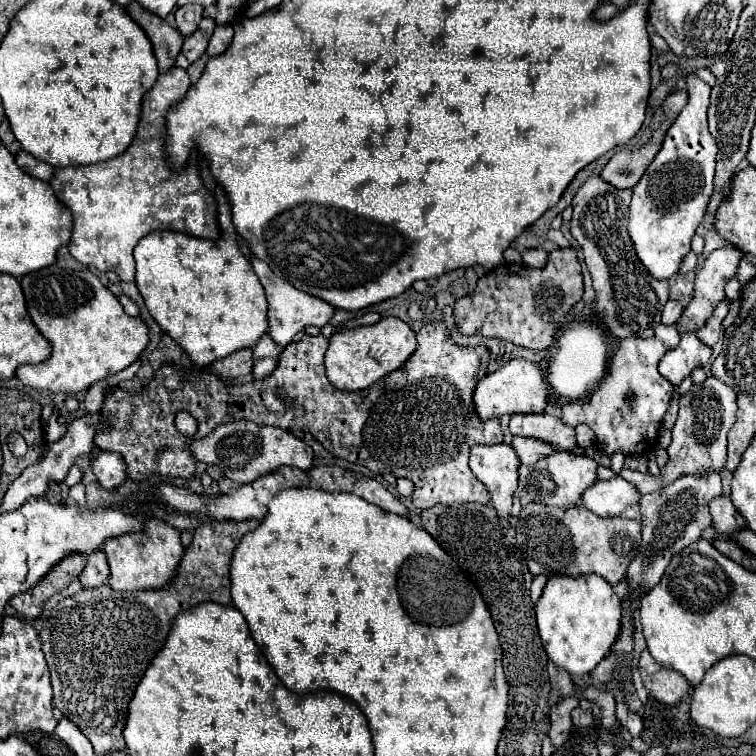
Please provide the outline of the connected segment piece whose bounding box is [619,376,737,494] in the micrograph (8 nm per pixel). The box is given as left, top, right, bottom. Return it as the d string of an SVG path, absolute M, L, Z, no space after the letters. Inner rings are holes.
M709 376L703 384L693 384L691 390L679 398L679 404L681 404L679 416L677 416L677 422L671 430L673 440L667 448L669 462L661 468L661 478L655 478L651 474L633 472L627 468L623 468L619 474L627 482L635 484L635 488L641 494L655 492L657 488L671 484L673 480L677 480L683 474L703 474L709 468L719 472L725 466L727 432L731 430L731 426L735 422L735 412L737 412L735 392L727 384L717 380L715 376Z

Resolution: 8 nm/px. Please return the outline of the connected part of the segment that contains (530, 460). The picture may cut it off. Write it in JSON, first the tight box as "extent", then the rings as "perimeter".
{"extent":[511,436,557,464],"perimeter":[[[515,436],[511,446],[515,448],[515,452],[519,454],[521,464],[535,464],[537,460],[549,456],[551,452],[555,452],[557,448],[553,444],[547,444],[543,440],[531,440],[531,438],[523,438],[523,436]]]}

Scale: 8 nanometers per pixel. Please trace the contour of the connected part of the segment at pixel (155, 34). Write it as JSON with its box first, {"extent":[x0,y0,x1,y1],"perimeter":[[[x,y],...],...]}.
{"extent":[127,2,183,72],"perimeter":[[[133,2],[127,6],[129,16],[145,30],[147,38],[153,44],[153,52],[155,58],[159,62],[159,72],[167,72],[169,68],[175,66],[175,58],[181,52],[181,44],[183,44],[183,36],[171,28],[163,18],[155,16],[153,12],[141,8],[139,2]]]}

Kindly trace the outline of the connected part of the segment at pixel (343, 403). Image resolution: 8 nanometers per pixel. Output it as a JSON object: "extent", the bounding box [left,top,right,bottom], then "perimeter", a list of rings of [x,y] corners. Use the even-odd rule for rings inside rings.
{"extent":[95,320,503,510],"perimeter":[[[441,320],[425,324],[417,332],[417,342],[419,346],[413,352],[411,360],[407,360],[401,368],[387,374],[383,380],[375,382],[367,390],[359,392],[335,390],[327,380],[323,356],[329,348],[329,340],[323,334],[305,334],[299,340],[287,344],[287,348],[283,348],[279,356],[275,372],[263,380],[251,380],[247,384],[227,386],[215,374],[209,374],[205,370],[195,372],[195,376],[191,376],[189,380],[183,380],[181,376],[185,376],[187,370],[165,364],[155,372],[153,380],[139,394],[131,394],[121,388],[113,388],[107,392],[101,412],[103,430],[95,436],[95,446],[107,452],[119,452],[125,458],[127,474],[133,480],[145,480],[153,474],[161,478],[191,478],[195,474],[197,464],[195,456],[189,450],[191,438],[179,434],[173,424],[175,414],[185,410],[199,422],[195,438],[205,438],[219,424],[229,424],[235,420],[251,420],[257,424],[279,426],[289,432],[311,432],[337,458],[361,464],[369,468],[373,474],[393,474],[409,478],[415,486],[411,498],[419,510],[433,508],[435,504],[487,504],[491,496],[485,484],[475,478],[467,460],[473,444],[503,442],[499,418],[491,422],[481,422],[473,404],[473,390],[477,382],[487,374],[489,350],[485,346],[455,344],[449,336],[447,324]]]}

